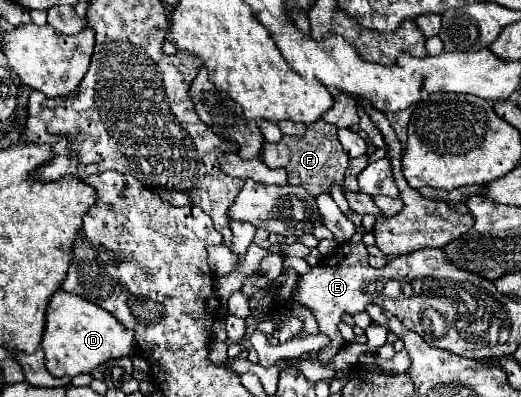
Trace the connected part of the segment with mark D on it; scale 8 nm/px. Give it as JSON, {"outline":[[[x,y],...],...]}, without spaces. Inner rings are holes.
{"outline":[[[56,291],[50,297],[46,309],[46,327],[42,335],[42,349],[44,365],[54,377],[76,377],[80,373],[90,373],[106,359],[132,357],[138,353],[132,331],[124,329],[108,311],[66,291]]]}

